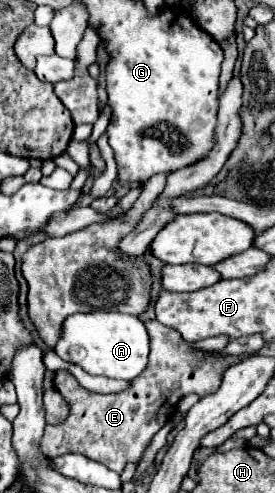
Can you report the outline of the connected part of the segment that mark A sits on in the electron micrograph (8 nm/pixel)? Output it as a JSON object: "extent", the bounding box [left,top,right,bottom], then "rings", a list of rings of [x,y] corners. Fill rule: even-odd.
{"extent":[55,311,149,381],"rings":[[[113,311],[75,313],[65,319],[61,337],[55,345],[55,353],[73,365],[79,365],[89,375],[103,375],[111,379],[131,381],[147,367],[149,337],[147,329],[135,315],[123,315]]]}

